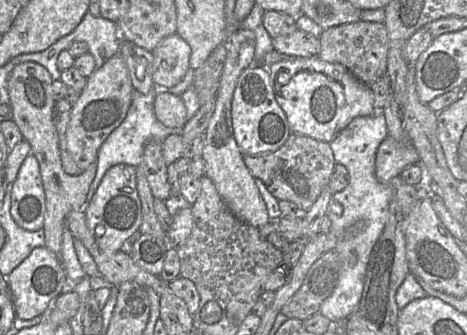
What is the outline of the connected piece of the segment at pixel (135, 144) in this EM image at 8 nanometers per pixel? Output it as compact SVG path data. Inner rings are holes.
M154 86L147 94L134 92L132 102L125 119L101 145L96 159L97 170L95 177L90 185L86 201L84 203L85 209L92 199L105 172L109 168L117 164L127 164L138 167L143 159L144 147L149 140L163 141L170 134L181 133L181 130L174 130L173 128L166 127L155 116L154 100L158 91L159 87Z

